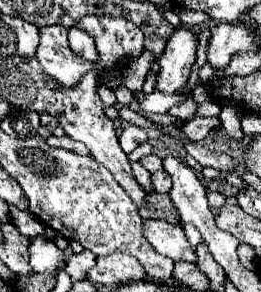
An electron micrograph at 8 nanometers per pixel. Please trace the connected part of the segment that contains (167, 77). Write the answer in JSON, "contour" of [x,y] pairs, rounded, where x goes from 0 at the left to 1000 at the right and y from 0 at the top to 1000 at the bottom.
{"contour":[[[678,99],[632,161],[632,182],[609,202],[594,305],[632,325],[686,318],[709,298],[732,229],[755,202],[747,175],[755,175],[755,127],[732,106]]]}

